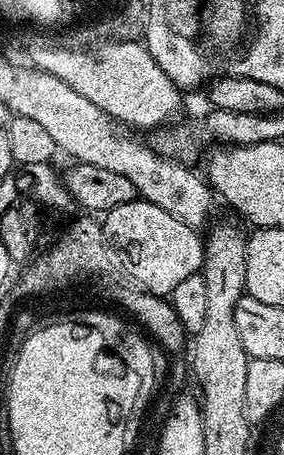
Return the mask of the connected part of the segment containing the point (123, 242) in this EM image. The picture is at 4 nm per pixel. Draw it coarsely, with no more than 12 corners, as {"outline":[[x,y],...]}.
{"outline":[[143,199],[103,214],[131,280],[167,298],[203,270],[201,234]]}

